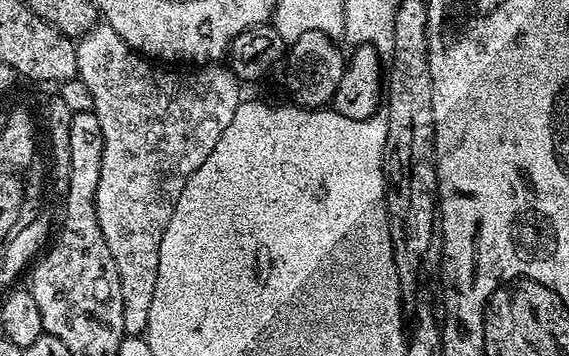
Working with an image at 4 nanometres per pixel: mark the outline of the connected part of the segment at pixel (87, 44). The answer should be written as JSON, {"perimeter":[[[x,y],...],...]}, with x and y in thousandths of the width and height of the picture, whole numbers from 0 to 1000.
{"perimeter":[[[172,65],[134,118],[135,216],[153,239],[163,281],[162,315],[181,357],[181,447],[174,469],[170,612],[195,702],[195,728],[209,761],[209,817],[216,817],[216,919],[221,938],[253,938],[265,840],[272,840],[272,784],[279,772],[279,683],[308,593],[308,570],[337,492],[378,424],[385,379],[399,368],[427,264],[409,197],[388,177],[341,191],[341,205],[316,205],[316,191],[292,188],[257,166],[230,135],[195,73]]]}

